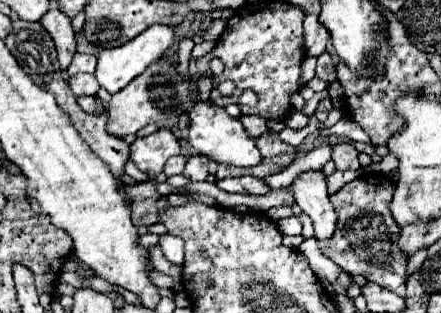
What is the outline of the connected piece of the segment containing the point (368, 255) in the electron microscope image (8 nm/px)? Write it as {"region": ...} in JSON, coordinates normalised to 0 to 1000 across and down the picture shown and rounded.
{"region":[[[819,559],[764,617],[751,623],[751,649],[764,674],[764,738],[746,776],[728,776],[728,802],[760,834],[782,872],[819,879],[905,949],[918,949],[923,891],[923,815],[905,796],[905,719],[887,687],[887,636],[896,610],[896,578],[864,559]]]}

